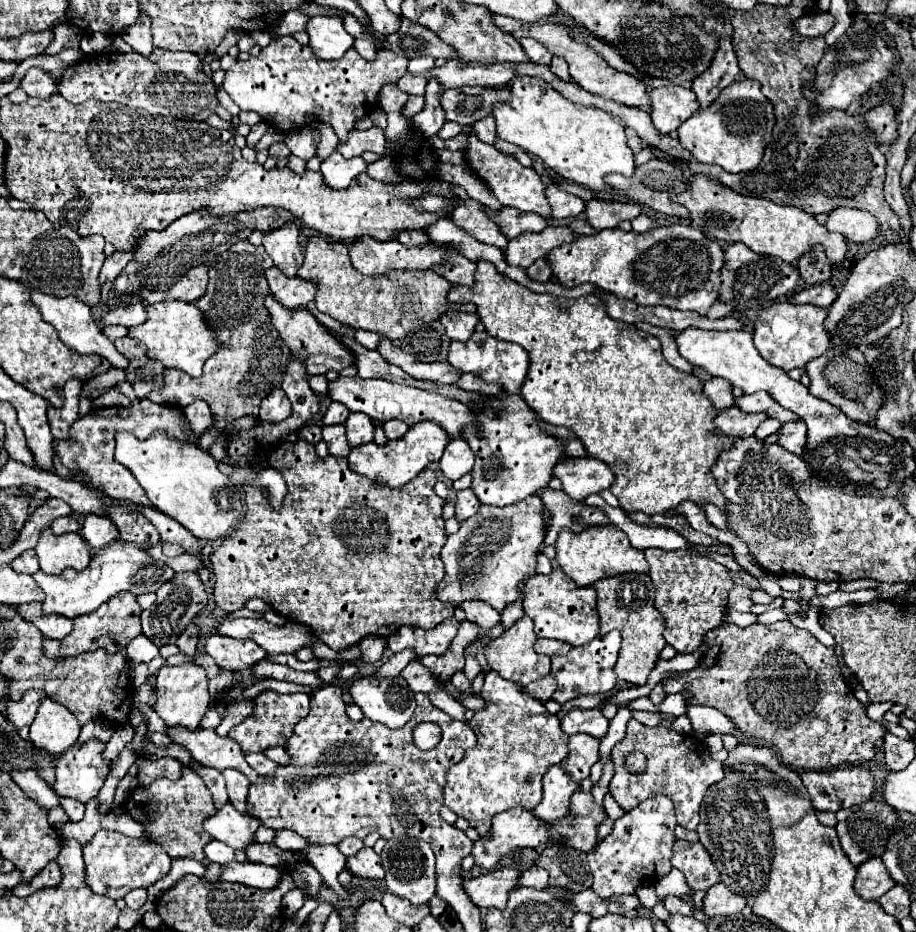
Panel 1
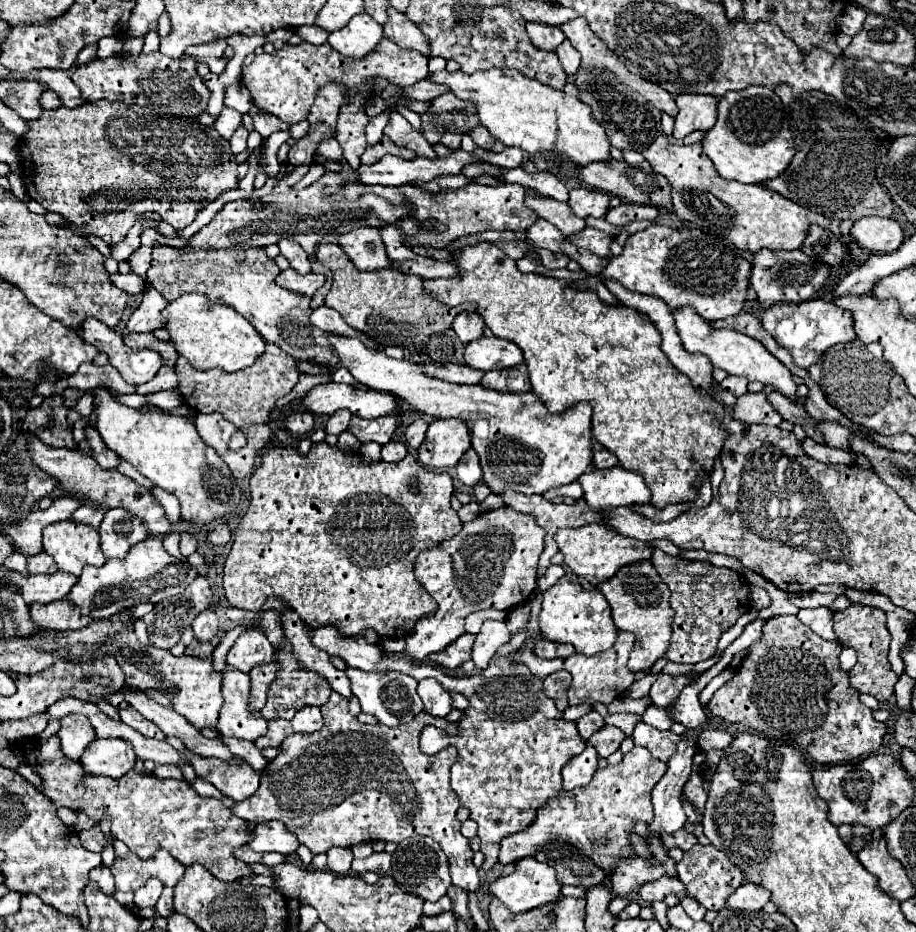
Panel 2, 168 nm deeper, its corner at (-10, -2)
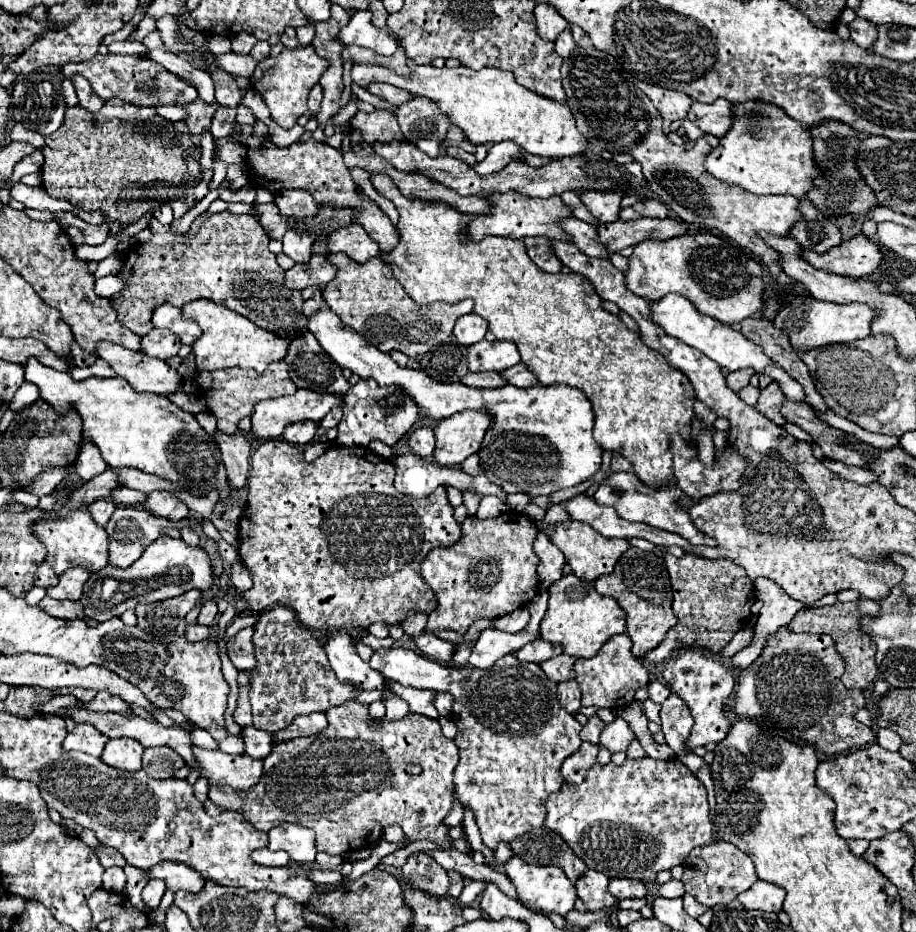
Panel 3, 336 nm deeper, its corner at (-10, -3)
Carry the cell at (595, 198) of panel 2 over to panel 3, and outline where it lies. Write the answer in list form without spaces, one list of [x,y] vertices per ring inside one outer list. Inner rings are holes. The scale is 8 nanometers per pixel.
[[[585,191],[585,193],[581,193],[583,205],[601,223],[611,223],[611,221],[619,219],[621,197],[623,197],[623,193],[619,193],[619,191]]]

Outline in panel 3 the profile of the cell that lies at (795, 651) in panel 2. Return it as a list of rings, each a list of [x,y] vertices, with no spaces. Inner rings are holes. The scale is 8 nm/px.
[[[787,627],[771,633],[763,653],[737,675],[731,713],[759,723],[791,743],[815,747],[825,757],[873,743],[875,731],[855,719],[855,713],[865,707],[863,691],[849,691],[841,683],[845,661],[835,649],[829,635],[795,633]]]

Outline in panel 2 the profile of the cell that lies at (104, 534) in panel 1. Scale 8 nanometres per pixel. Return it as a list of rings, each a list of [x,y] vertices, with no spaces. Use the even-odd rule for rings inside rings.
[[[113,508],[107,510],[105,520],[99,526],[99,534],[101,550],[107,558],[125,558],[131,546],[143,542],[149,536],[149,530],[135,514],[123,508]]]

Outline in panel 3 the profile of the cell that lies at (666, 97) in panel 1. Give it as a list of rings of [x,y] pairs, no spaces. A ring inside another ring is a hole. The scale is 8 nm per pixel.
[[[717,99],[711,105],[693,101],[687,119],[693,121],[703,133],[721,137],[731,127],[731,103],[727,99]]]

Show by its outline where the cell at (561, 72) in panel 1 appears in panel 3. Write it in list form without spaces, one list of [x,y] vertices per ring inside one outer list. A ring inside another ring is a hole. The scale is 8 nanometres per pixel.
[[[569,27],[563,31],[563,35],[559,35],[557,37],[557,41],[555,41],[555,51],[563,57],[563,59],[569,59],[569,55],[571,55],[571,51],[577,47],[577,43],[573,41],[573,35],[571,35],[571,31],[569,31]]]

